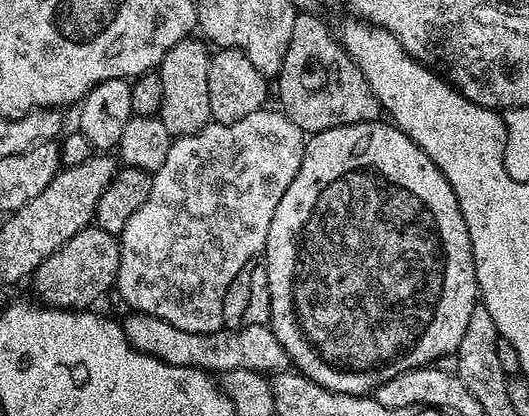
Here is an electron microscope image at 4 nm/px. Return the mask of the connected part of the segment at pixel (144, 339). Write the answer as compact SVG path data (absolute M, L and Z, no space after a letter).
M140 313L129 314L127 321L121 322L124 335L132 347L141 353L152 355L164 363L172 363L176 367L192 367L202 369L211 375L221 375L228 371L256 371L273 375L291 368L290 356L280 347L280 339L271 331L269 325L244 327L243 329L221 328L211 333L196 331L180 331L173 320L162 315Z

